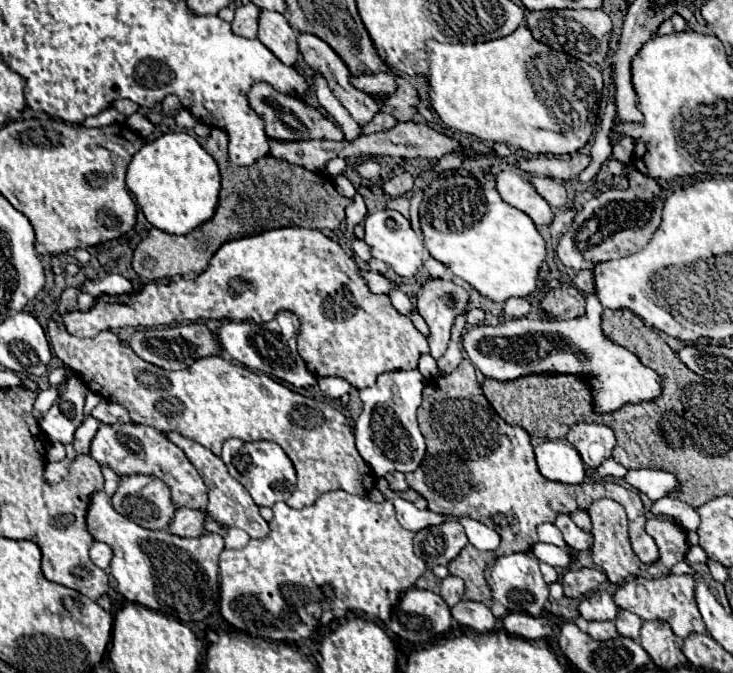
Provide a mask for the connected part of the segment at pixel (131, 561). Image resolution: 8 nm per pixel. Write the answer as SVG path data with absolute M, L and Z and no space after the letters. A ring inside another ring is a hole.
M95 492L91 498L91 506L87 512L87 528L97 536L99 542L105 542L113 548L113 560L111 560L111 574L117 580L117 590L131 602L147 606L151 610L159 610L161 614L169 618L177 618L181 622L193 622L203 620L213 612L213 608L219 602L219 564L217 558L223 550L223 536L207 532L199 538L181 538L173 536L169 530L147 530L137 526L135 522L127 520L115 508L111 506L105 492Z

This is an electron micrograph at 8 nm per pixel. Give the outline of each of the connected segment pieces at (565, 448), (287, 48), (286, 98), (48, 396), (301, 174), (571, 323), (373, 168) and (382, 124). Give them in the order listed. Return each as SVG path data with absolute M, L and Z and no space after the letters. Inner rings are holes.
M545 440L535 448L539 472L555 482L583 484L585 466L579 452L567 440Z
M263 10L259 16L259 40L285 64L295 66L299 58L295 30L279 12Z
M257 82L249 90L249 106L263 118L265 132L269 138L275 140L309 140L309 138L323 138L323 140L343 140L345 134L337 128L331 120L327 120L315 106L309 106L297 96L277 92L267 82Z
M51 386L51 388L43 390L43 392L39 392L39 396L37 396L37 400L35 400L35 406L33 406L33 414L35 414L37 420L41 420L41 416L51 408L53 398L55 398L57 394L59 394L59 390L57 390L55 386Z
M213 128L211 134L207 136L207 140L203 142L203 148L215 158L215 162L219 164L219 170L221 170L221 192L219 192L219 206L217 206L215 216L209 222L201 224L201 228L197 228L185 236L175 236L175 234L167 234L167 232L159 230L159 228L151 228L149 236L139 242L139 246L135 248L135 254L133 254L133 270L139 274L141 280L155 282L161 278L185 276L189 272L199 274L207 268L211 256L221 248L221 244L229 242L231 238L255 236L255 234L275 230L275 228L285 228L285 226L303 226L303 228L313 228L313 230L325 230L325 228L335 230L345 220L345 208L351 204L351 200L343 198L335 190L335 184L331 182L329 176L325 176L321 172L309 172L301 166L293 166L293 164L283 162L283 160L275 160L273 156L263 156L251 168L241 168L241 166L229 164L227 146L229 146L229 136L221 128Z
M587 294L585 316L575 320L507 320L499 326L473 326L463 334L469 360L487 376L499 382L527 374L585 374L593 390L595 410L611 412L623 404L651 400L661 394L661 378L645 368L637 356L623 346L609 342L601 332L603 306L595 294Z
M359 162L357 170L359 170L359 174L361 174L365 180L377 180L381 168L379 168L379 164L375 164L375 162Z
M379 112L373 116L373 120L369 124L365 124L365 128L361 128L361 134L373 134L373 132L383 132L393 128L393 124L397 124L397 120L385 112Z

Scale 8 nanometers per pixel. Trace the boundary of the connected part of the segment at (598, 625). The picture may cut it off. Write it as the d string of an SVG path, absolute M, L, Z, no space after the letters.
M589 622L587 634L593 640L611 640L617 636L617 628L613 622Z

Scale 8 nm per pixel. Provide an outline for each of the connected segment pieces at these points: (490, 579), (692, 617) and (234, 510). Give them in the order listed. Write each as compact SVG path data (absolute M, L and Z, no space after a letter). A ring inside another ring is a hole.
M531 550L497 558L487 570L487 584L493 592L493 600L501 602L509 612L525 612L531 616L541 616L549 600L549 586L545 584L539 570L539 560L533 556Z
M667 574L663 578L655 578L655 580L647 580L647 578L633 578L627 584L621 584L613 596L615 604L623 610L629 610L633 614L637 614L641 620L665 620L671 624L673 632L679 638L687 638L689 634L697 632L697 634L705 634L705 622L699 614L697 608L697 600L693 596L695 592L695 580L689 574Z
M167 432L167 438L171 442L175 442L185 454L187 458L191 460L191 464L197 468L197 472L201 474L205 486L207 486L207 492L209 492L209 504L207 504L207 512L209 516L221 524L223 528L231 528L231 526L237 526L241 530L245 530L251 538L265 538L269 534L269 524L261 518L259 514L259 508L257 504L253 502L253 498L247 494L247 490L235 480L229 476L227 472L227 466L223 464L223 460L219 456L215 456L211 450L203 448L201 444L189 440L189 438L183 438L181 434L175 434L175 432Z

